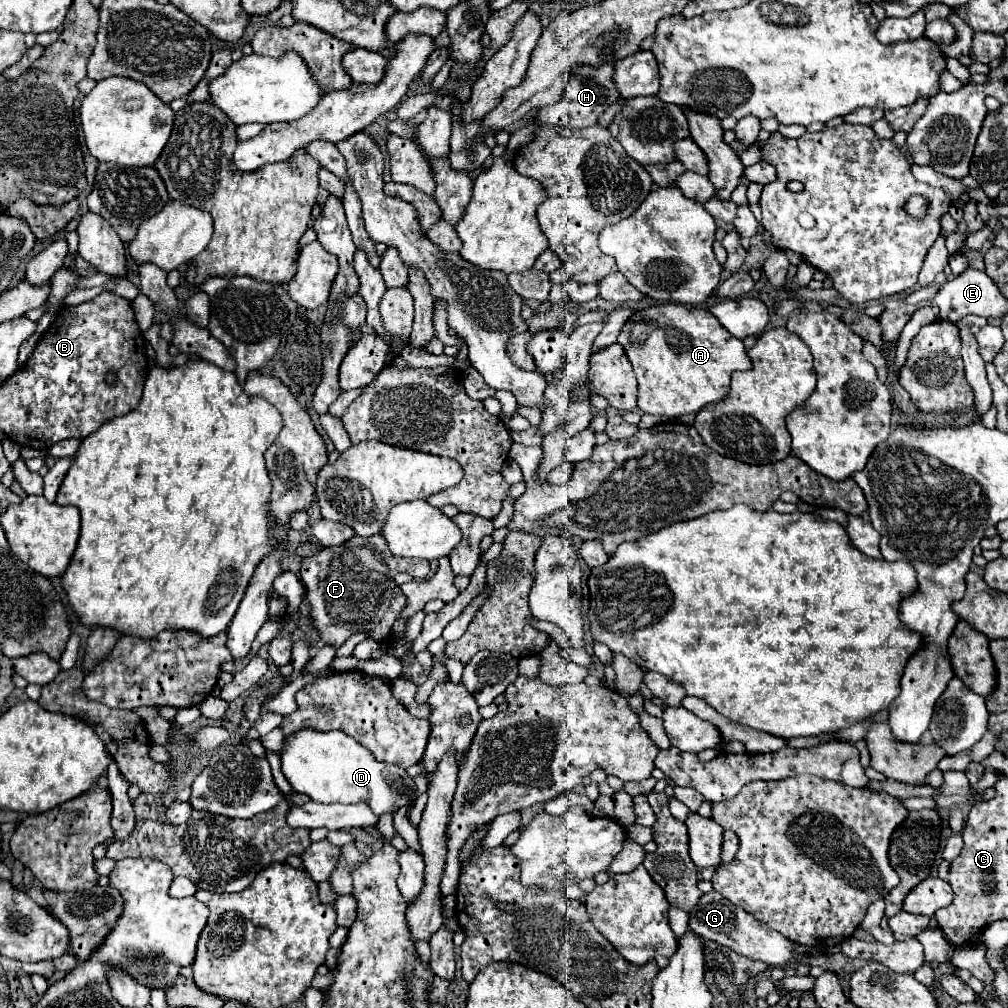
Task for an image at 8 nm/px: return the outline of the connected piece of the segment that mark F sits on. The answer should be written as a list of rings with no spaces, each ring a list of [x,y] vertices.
[[[382,534],[352,540],[334,546],[322,548],[316,556],[302,560],[302,582],[308,588],[310,604],[310,622],[318,630],[318,636],[340,648],[350,634],[366,634],[370,640],[386,642],[392,640],[392,626],[406,608],[408,600],[394,582],[394,574],[406,570],[412,578],[426,578],[430,572],[428,560],[402,560],[400,556],[390,556],[386,540]]]

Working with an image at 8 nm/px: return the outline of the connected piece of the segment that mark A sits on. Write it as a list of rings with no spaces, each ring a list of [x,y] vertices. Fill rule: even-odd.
[[[662,304],[634,312],[622,326],[618,344],[636,372],[638,408],[668,418],[698,412],[702,406],[726,398],[730,374],[752,368],[744,344],[730,336],[706,308]]]

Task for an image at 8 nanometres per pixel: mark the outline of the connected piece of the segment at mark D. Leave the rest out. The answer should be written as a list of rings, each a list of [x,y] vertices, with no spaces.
[[[300,728],[284,738],[280,752],[282,772],[294,792],[308,794],[314,802],[368,802],[374,814],[398,810],[406,802],[414,802],[414,782],[404,768],[378,762],[370,750],[360,746],[352,736],[340,730],[318,732],[316,728]]]

